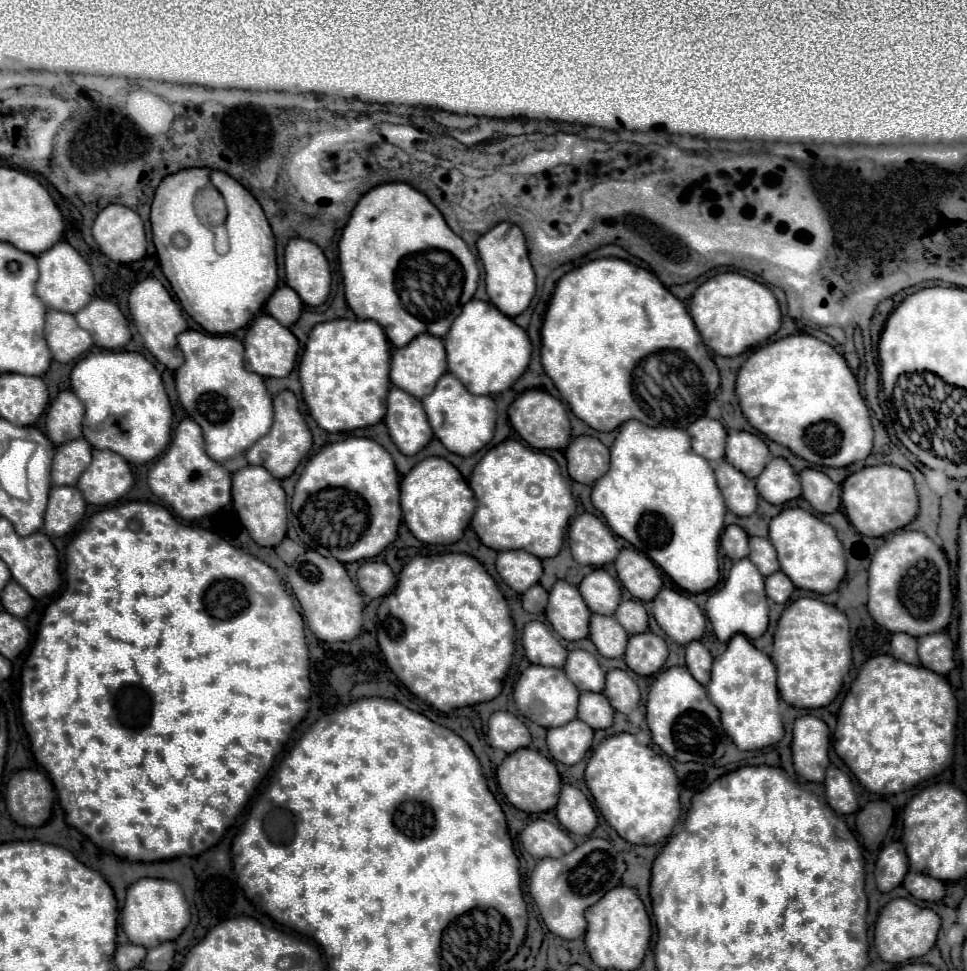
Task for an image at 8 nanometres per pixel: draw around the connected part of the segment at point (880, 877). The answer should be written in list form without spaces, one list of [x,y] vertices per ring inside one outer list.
[[[901,842],[887,844],[879,852],[879,858],[875,864],[877,888],[881,892],[891,892],[903,882],[907,870],[909,870],[909,864],[907,864],[907,854],[905,854],[903,844]]]

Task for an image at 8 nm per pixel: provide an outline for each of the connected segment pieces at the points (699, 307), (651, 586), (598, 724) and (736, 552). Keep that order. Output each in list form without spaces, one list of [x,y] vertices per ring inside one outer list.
[[[723,272],[709,278],[705,284],[697,288],[697,304],[695,292],[689,300],[689,314],[705,342],[719,356],[737,356],[743,354],[747,348],[765,342],[773,336],[781,326],[781,310],[773,296],[773,292],[737,272]]]
[[[623,548],[615,560],[615,570],[621,584],[639,600],[653,600],[663,586],[659,568],[637,550]]]
[[[581,692],[579,698],[579,716],[583,722],[587,722],[593,730],[609,728],[613,724],[613,706],[609,706],[609,700],[603,694],[595,692]]]
[[[727,526],[721,536],[721,548],[731,560],[741,560],[749,554],[747,534],[739,526]]]

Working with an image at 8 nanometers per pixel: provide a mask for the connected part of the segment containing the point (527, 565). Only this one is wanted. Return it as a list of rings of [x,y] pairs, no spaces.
[[[525,550],[499,552],[495,568],[503,582],[519,594],[525,592],[529,586],[537,584],[543,574],[541,560]]]

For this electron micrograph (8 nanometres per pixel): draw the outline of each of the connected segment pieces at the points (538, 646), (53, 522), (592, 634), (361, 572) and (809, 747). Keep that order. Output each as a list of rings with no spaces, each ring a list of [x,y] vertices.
[[[527,622],[523,628],[523,648],[531,664],[561,668],[567,658],[567,650],[551,634],[543,622]]]
[[[53,486],[45,510],[43,532],[47,536],[63,536],[85,514],[85,498],[75,486]]]
[[[593,614],[589,622],[589,638],[605,658],[621,658],[627,646],[629,634],[613,616]]]
[[[365,562],[357,570],[357,584],[369,598],[379,598],[393,590],[395,574],[385,562]]]
[[[807,714],[793,722],[795,772],[809,782],[823,782],[829,766],[829,728],[823,720]]]

